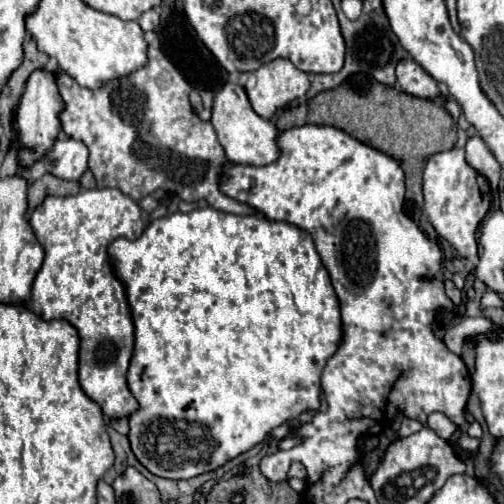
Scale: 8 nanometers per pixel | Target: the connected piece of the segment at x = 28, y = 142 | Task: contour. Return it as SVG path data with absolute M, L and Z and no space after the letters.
M35 70L25 84L25 92L17 106L17 132L19 132L19 152L17 160L19 166L33 166L35 162L43 160L49 148L55 144L57 134L61 130L59 114L63 112L63 98L57 88L57 72L49 70Z

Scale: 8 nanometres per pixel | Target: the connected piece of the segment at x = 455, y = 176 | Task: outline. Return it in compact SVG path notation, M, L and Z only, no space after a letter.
M463 148L433 154L427 160L422 183L425 214L437 234L445 238L463 258L477 258L477 228L491 208L489 182L483 174L471 168L465 160Z

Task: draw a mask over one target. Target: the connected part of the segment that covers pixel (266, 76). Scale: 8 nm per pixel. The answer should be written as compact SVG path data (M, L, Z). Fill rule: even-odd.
M277 58L255 72L241 74L239 84L245 88L253 110L261 118L271 118L291 100L305 96L309 76L297 70L289 60Z

